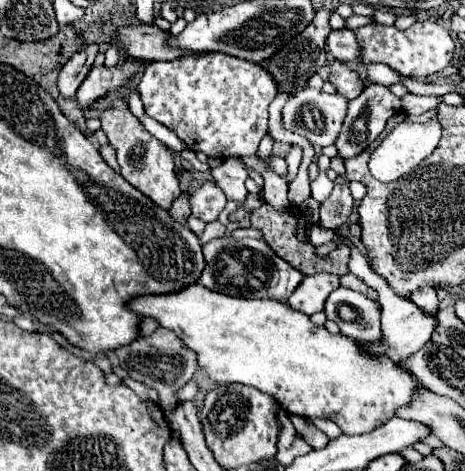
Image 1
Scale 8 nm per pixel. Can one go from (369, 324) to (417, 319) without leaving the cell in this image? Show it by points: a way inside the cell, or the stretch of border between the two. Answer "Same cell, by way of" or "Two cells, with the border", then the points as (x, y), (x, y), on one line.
Two cells, with the border (362, 343), (378, 342), (381, 339), (380, 317), (382, 308), (379, 305)

